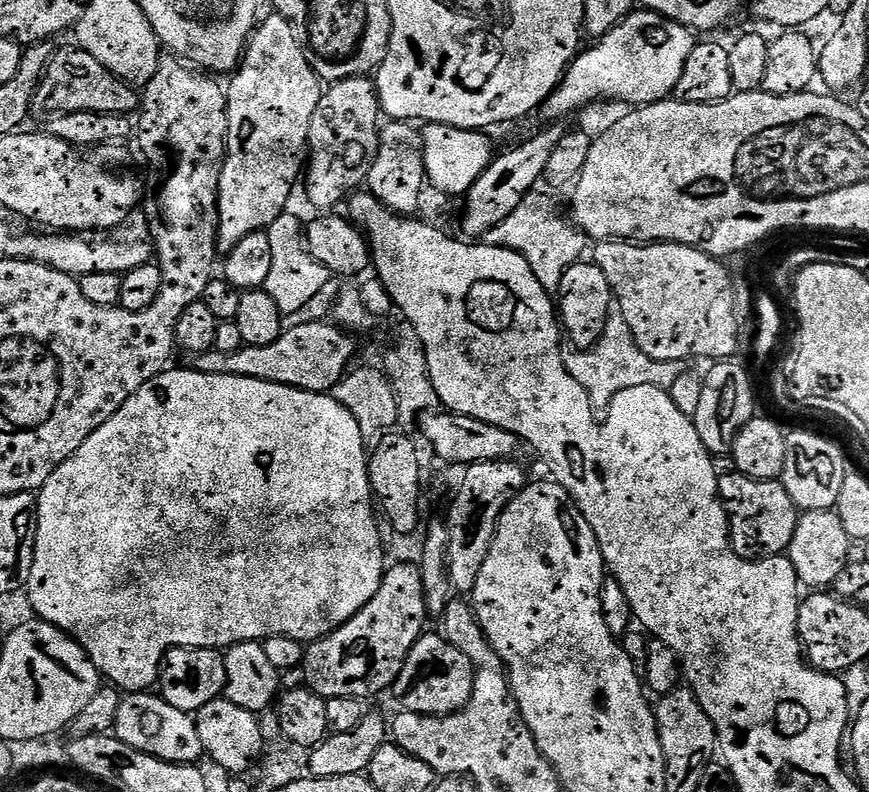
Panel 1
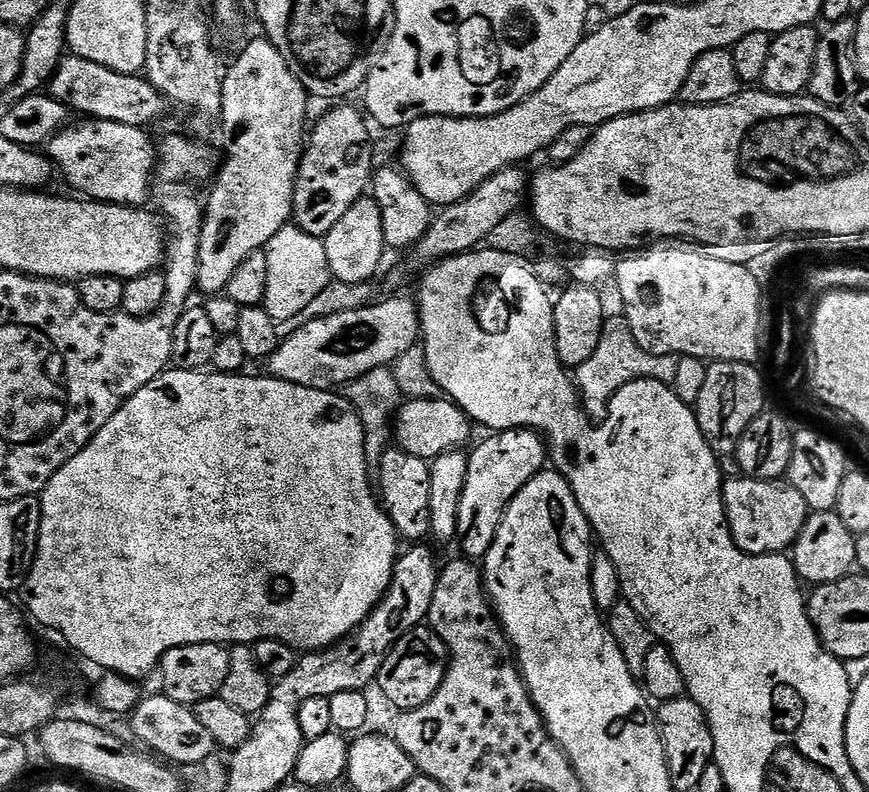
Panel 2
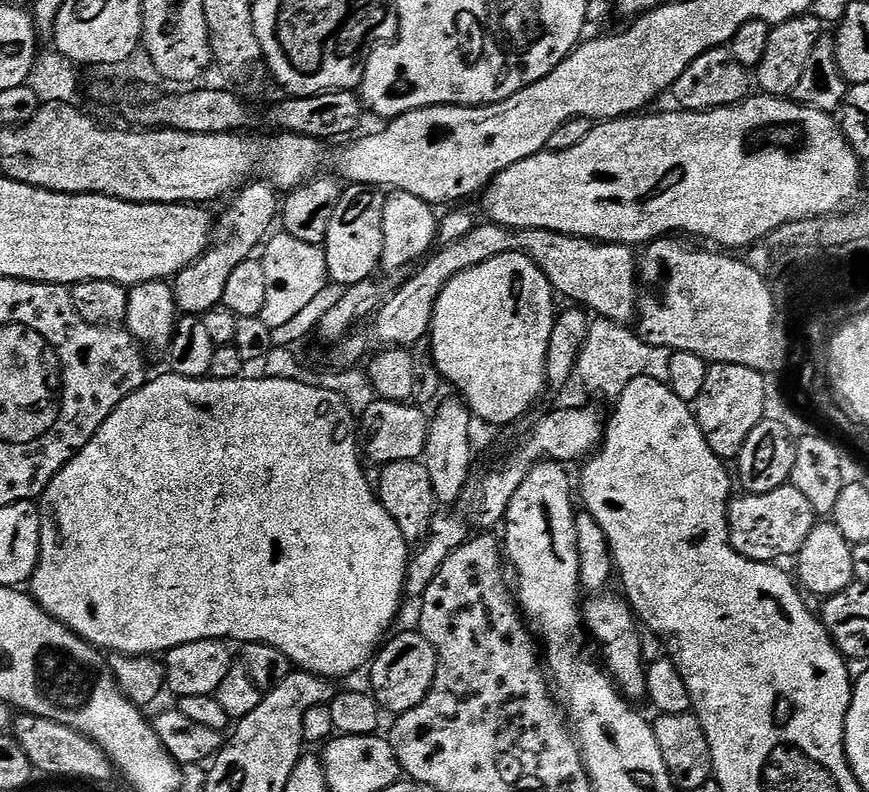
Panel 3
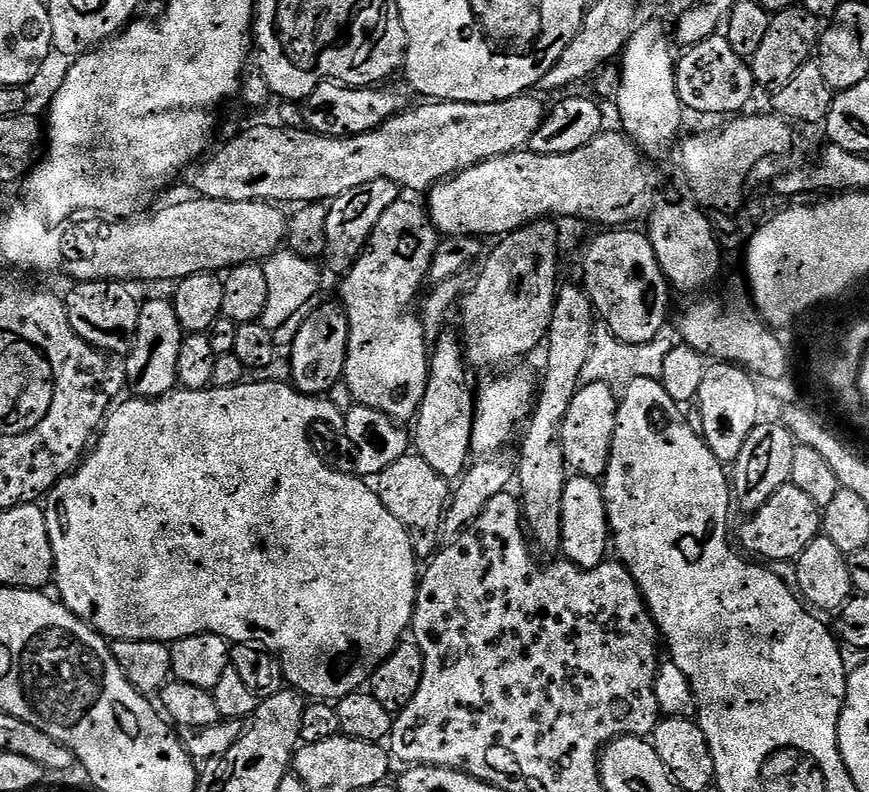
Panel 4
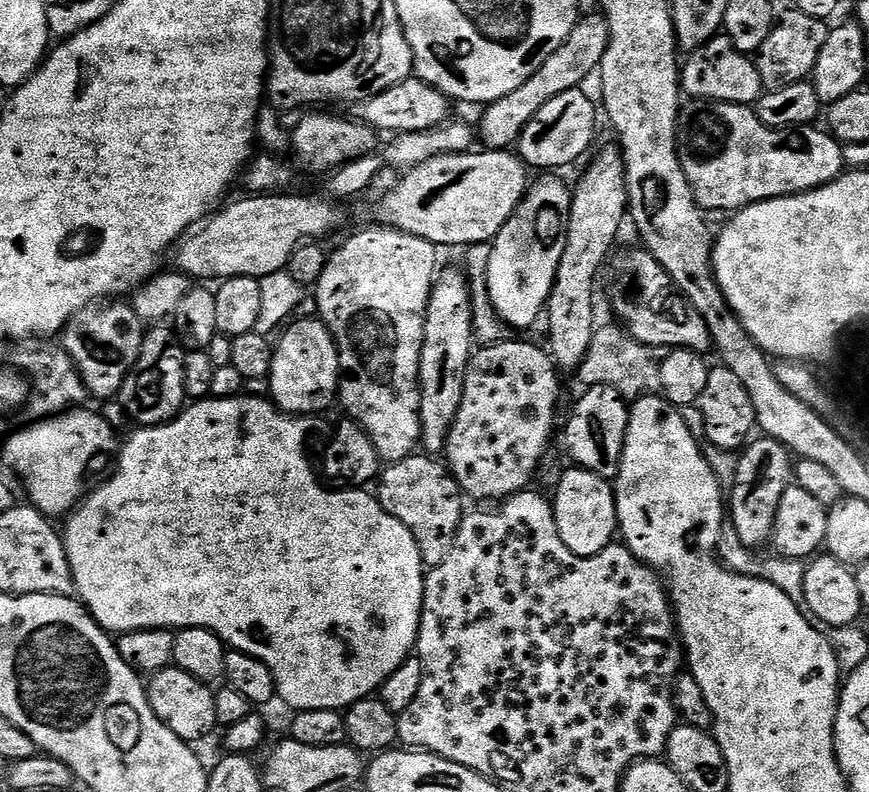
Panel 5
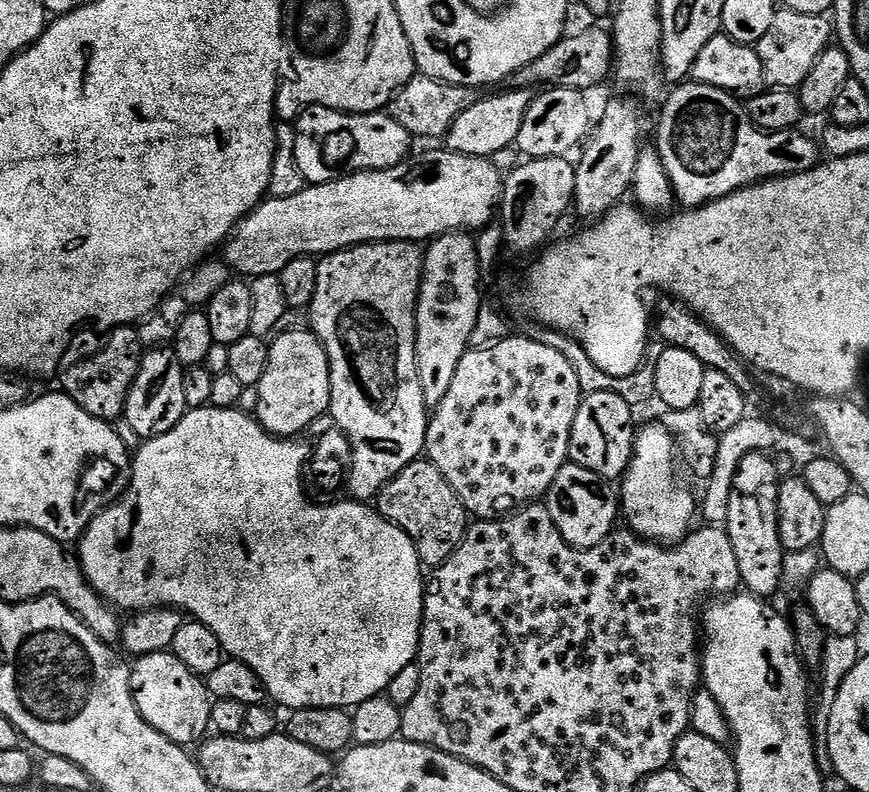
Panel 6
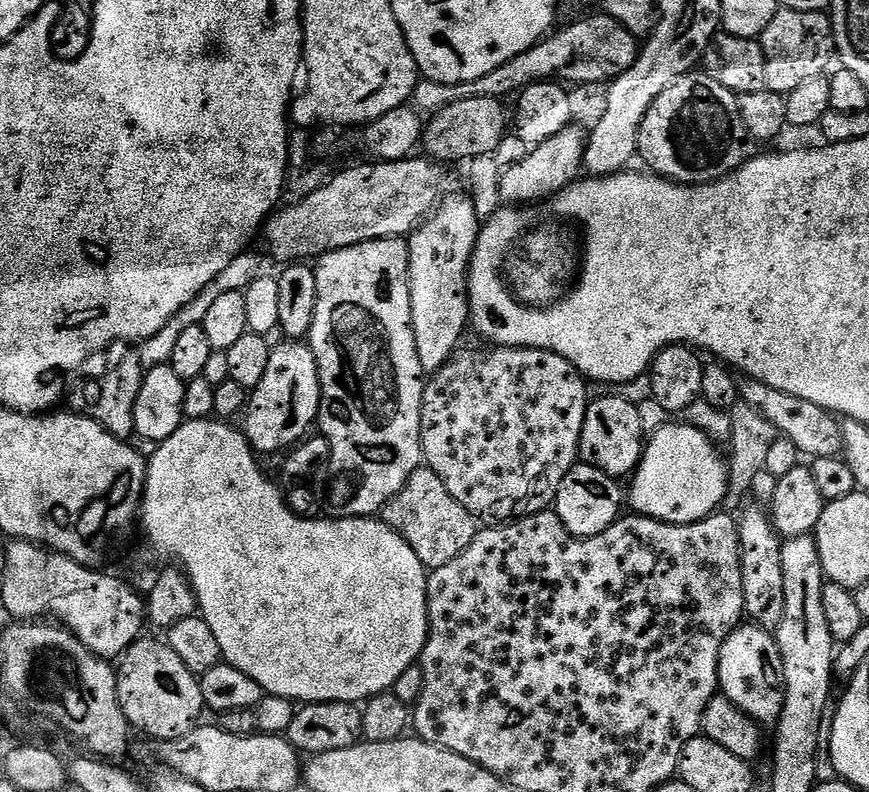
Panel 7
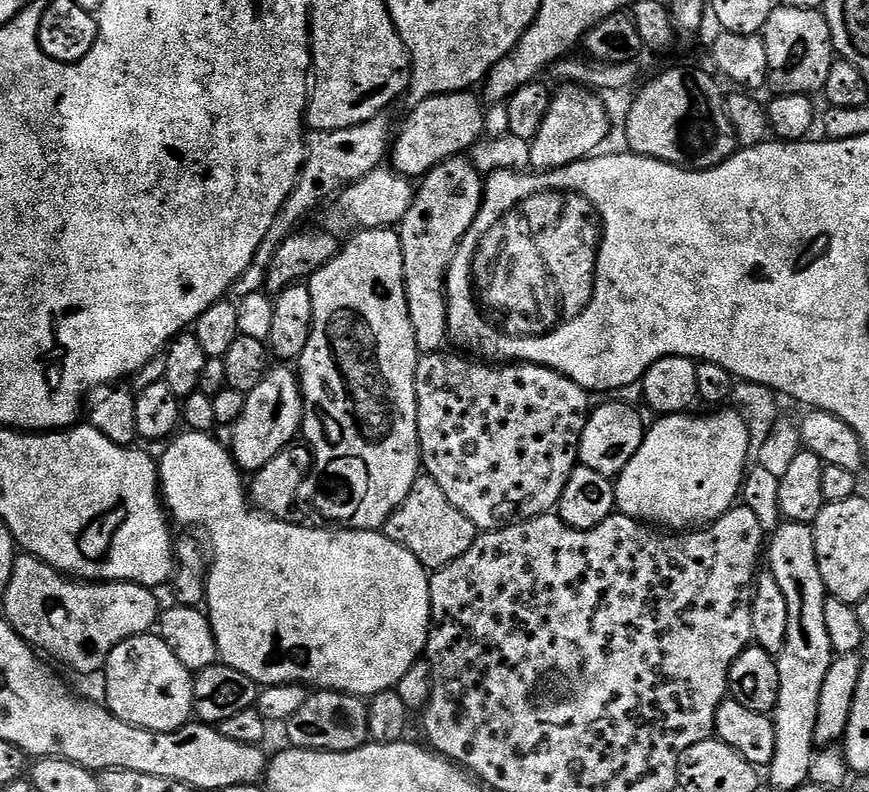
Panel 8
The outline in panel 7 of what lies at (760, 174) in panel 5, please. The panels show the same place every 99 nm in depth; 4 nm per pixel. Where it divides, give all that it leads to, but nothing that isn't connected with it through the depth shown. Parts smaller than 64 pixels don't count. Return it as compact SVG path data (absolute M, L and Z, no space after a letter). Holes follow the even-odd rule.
M693 70L678 78L674 86L666 86L666 90L658 94L654 106L650 106L638 134L638 156L652 167L649 169L655 175L673 184L715 184L738 171L749 159L748 144L750 137L738 110L737 93L722 86L722 82L714 82L707 72Z

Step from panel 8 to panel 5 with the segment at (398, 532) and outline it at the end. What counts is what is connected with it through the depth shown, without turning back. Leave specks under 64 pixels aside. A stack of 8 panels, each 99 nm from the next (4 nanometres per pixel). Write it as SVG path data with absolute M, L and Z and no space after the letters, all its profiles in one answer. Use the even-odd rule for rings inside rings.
M413 454L391 461L379 473L379 480L380 485L374 488L376 499L386 514L394 514L394 518L414 534L425 569L431 570L446 562L446 554L450 554L458 526L466 515L466 497L447 463L432 454Z

